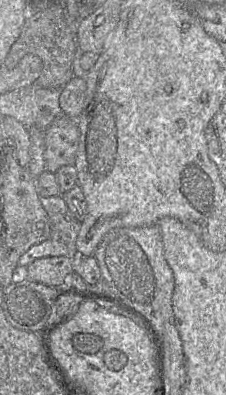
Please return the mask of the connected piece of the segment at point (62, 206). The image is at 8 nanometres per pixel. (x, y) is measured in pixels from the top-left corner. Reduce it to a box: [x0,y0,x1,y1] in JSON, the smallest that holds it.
[19,196,81,268]

